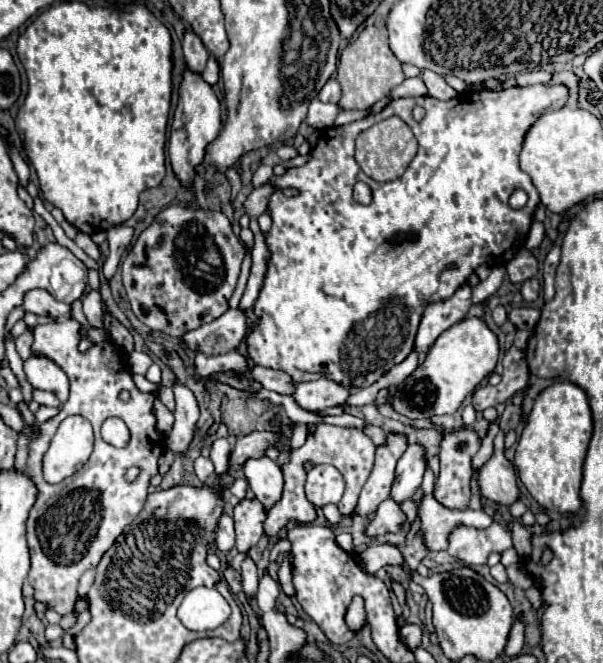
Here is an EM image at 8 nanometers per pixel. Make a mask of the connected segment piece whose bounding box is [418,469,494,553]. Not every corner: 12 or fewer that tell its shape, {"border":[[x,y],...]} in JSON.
{"border":[[434,473],[422,481],[418,521],[424,549],[448,547],[456,525],[486,529],[492,517],[484,511],[464,513],[432,497]]}

